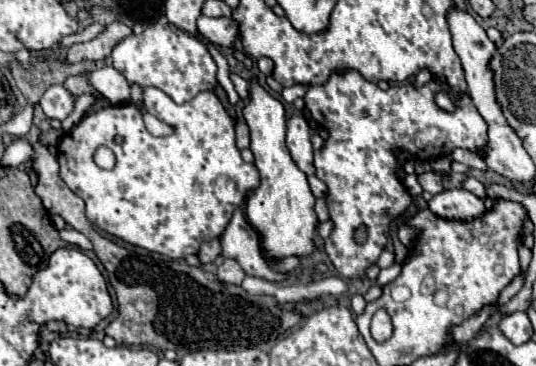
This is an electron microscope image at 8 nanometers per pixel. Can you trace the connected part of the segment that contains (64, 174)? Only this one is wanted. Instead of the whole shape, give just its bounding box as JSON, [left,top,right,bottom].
[57,86,259,258]

